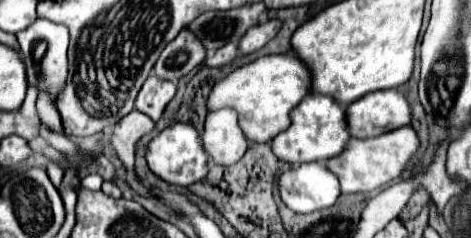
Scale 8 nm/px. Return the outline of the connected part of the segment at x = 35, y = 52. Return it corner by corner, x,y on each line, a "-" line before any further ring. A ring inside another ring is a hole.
37,19
29,29
17,33
17,41
25,59
29,85
35,85
39,93
47,93
53,101
57,101
59,93
63,91
63,81
67,81
67,27
55,25
47,19

